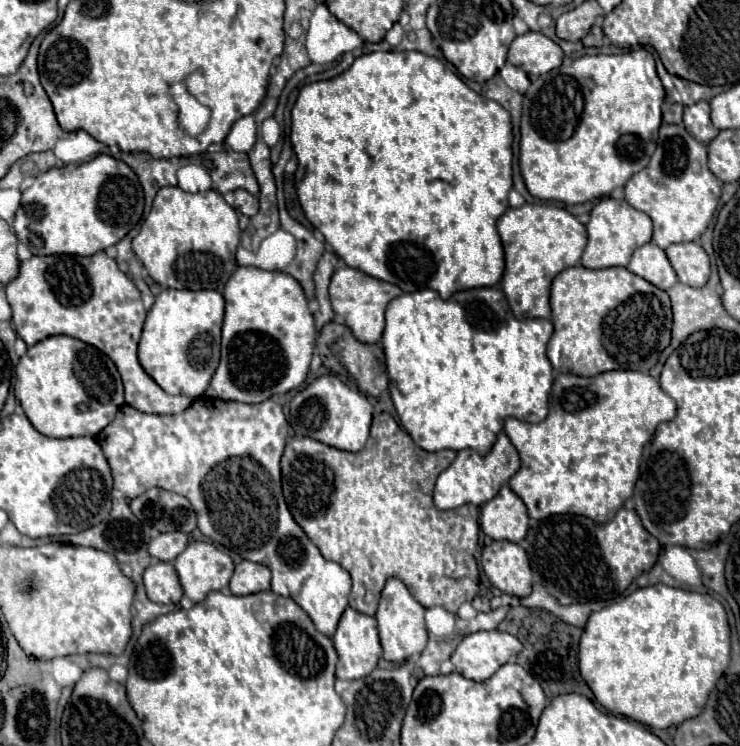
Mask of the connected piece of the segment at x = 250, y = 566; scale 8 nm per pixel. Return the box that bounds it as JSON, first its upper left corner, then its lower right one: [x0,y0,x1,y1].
[229,560,271,596]

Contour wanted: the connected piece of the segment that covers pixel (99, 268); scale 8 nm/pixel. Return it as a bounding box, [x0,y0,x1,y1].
[7,252,191,414]

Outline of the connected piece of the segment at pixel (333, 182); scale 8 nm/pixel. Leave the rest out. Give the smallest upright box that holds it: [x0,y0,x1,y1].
[291,52,513,300]

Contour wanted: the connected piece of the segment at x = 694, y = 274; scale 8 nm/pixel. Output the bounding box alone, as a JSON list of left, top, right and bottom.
[665,242,709,286]

